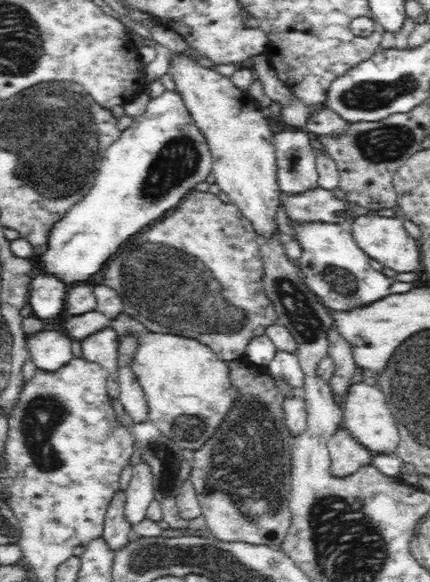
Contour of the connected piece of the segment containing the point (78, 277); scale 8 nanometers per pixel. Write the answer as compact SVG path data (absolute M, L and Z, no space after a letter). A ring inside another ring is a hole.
M176 90L165 91L161 96L150 99L145 112L133 118L132 124L123 130L118 139L99 162L101 166L95 186L53 226L49 249L34 259L38 272L50 274L66 284L85 282L111 260L129 236L141 232L153 220L177 206L195 184L203 182L212 170L210 149L184 105L181 93Z

